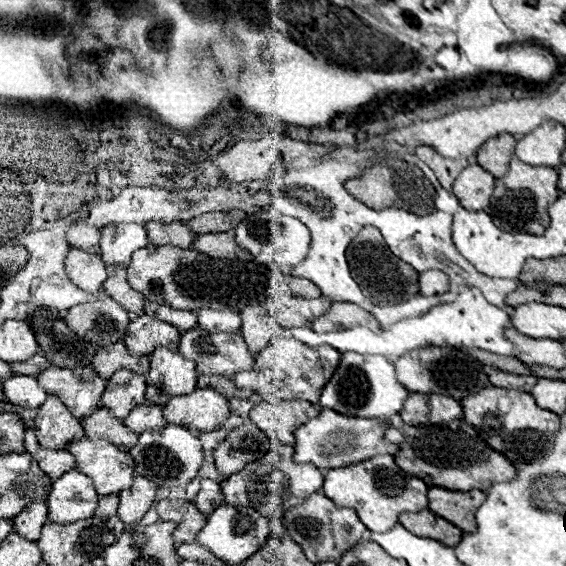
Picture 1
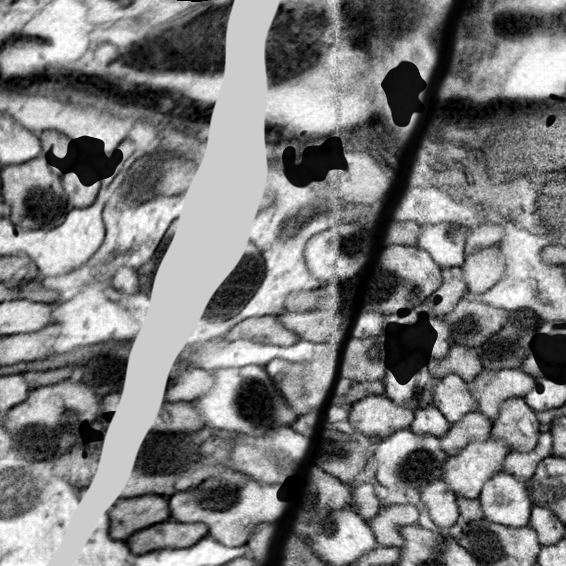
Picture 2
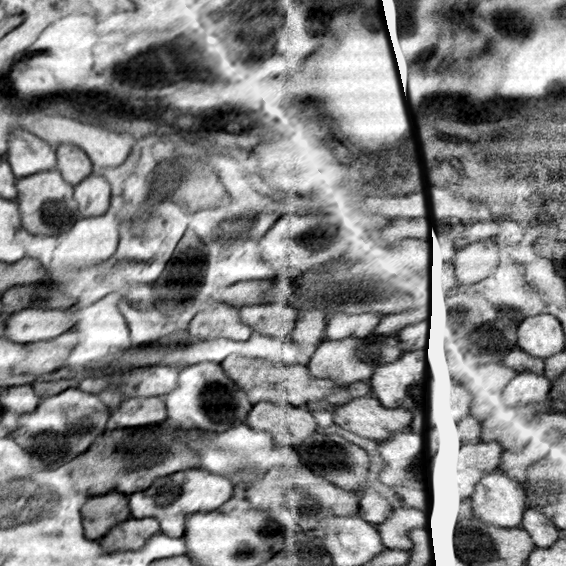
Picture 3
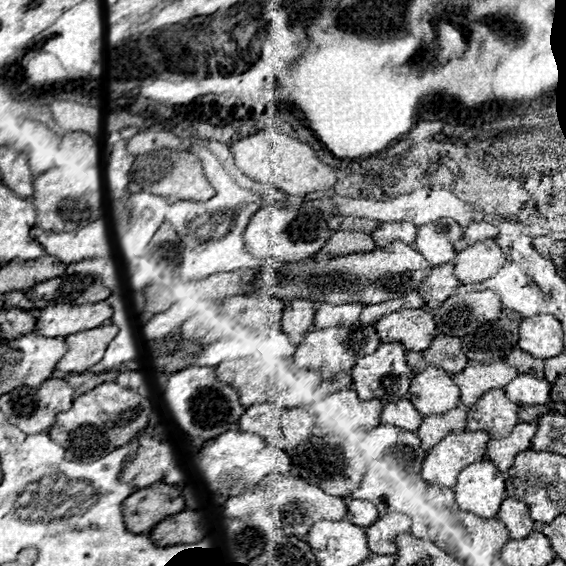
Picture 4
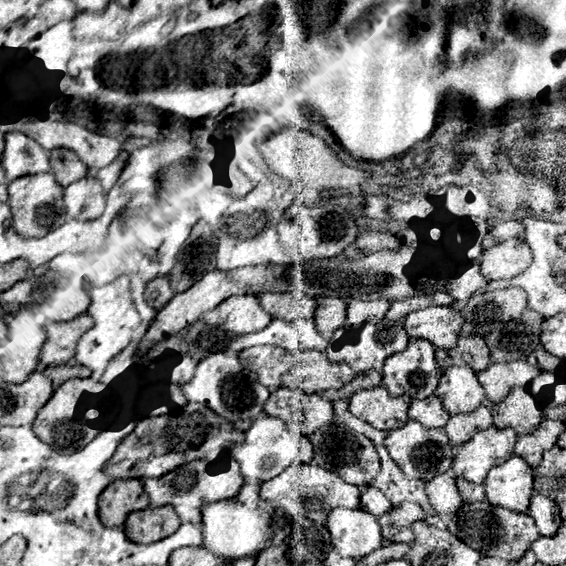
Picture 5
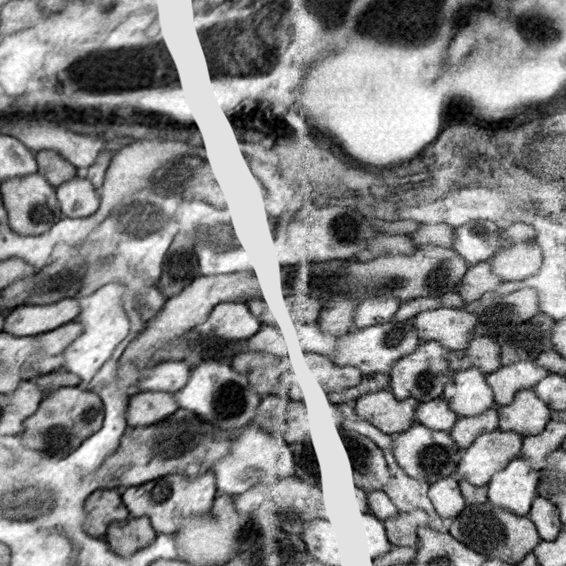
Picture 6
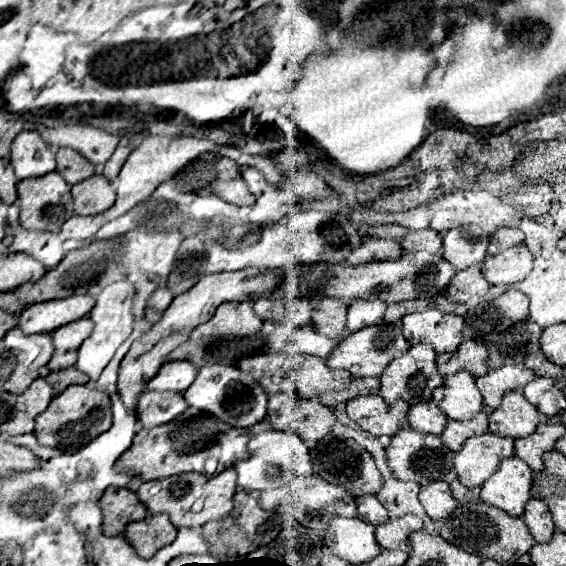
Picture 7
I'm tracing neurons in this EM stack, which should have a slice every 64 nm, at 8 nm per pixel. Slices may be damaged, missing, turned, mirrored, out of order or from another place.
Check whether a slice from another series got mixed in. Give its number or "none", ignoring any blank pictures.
none

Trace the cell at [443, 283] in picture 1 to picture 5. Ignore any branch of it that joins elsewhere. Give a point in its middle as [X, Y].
[158, 293]

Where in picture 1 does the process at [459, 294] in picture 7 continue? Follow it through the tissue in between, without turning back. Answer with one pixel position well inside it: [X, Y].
[115, 287]

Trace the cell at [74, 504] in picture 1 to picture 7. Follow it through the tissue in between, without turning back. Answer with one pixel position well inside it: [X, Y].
[510, 488]

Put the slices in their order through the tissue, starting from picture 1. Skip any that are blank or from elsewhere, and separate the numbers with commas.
1, 2, 3, 4, 5, 6, 7

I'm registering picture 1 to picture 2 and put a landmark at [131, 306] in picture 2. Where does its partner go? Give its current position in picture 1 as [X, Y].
[424, 310]

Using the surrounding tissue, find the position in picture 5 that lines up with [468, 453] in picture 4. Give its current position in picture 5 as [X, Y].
[494, 450]

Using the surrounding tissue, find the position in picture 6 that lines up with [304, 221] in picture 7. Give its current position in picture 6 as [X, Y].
[320, 217]

